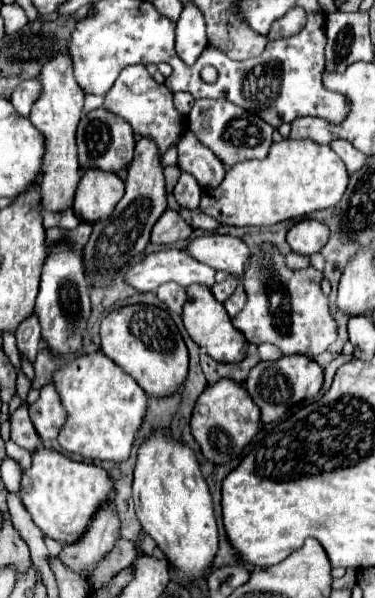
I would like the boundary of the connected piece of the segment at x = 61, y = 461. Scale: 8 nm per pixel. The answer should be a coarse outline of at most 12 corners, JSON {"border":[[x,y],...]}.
{"border":[[40,446],[20,500],[52,540],[76,540],[112,498],[104,468]]}

